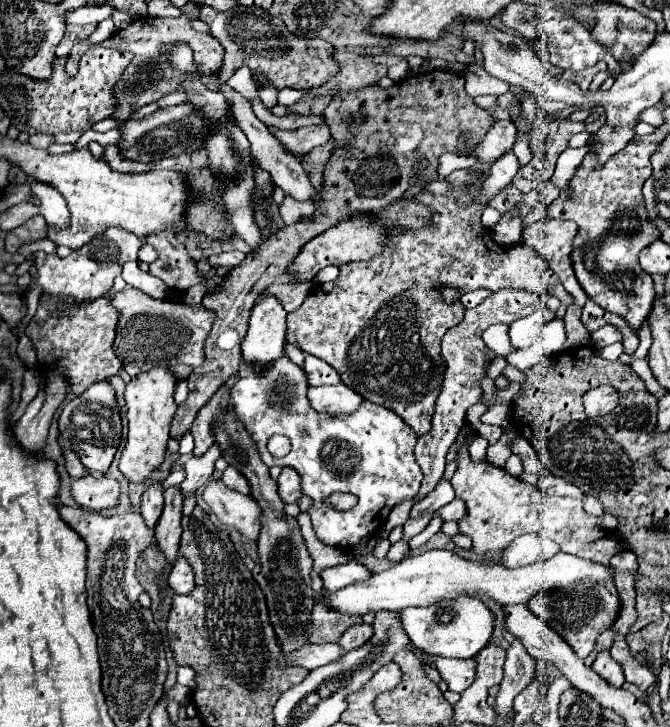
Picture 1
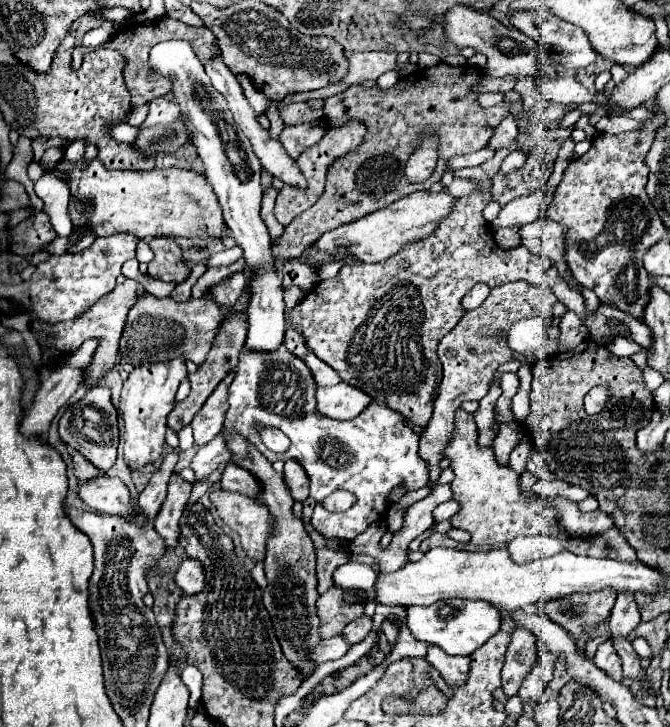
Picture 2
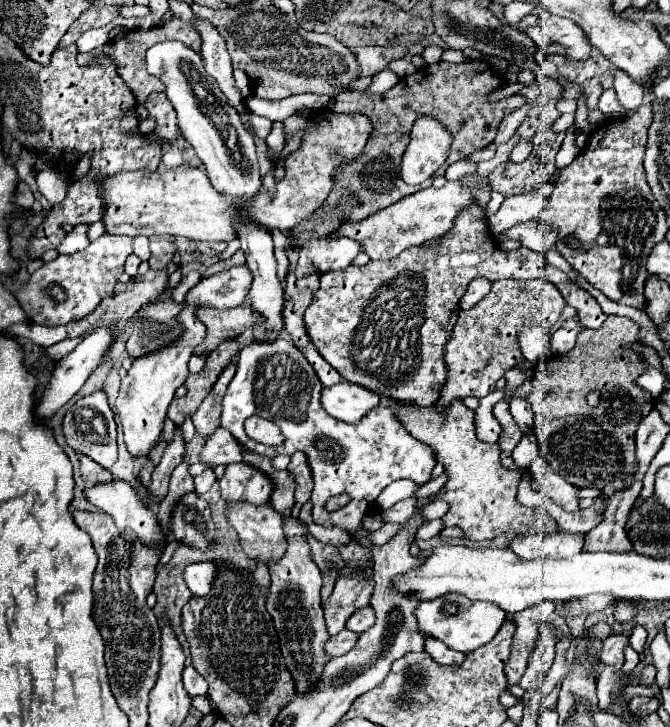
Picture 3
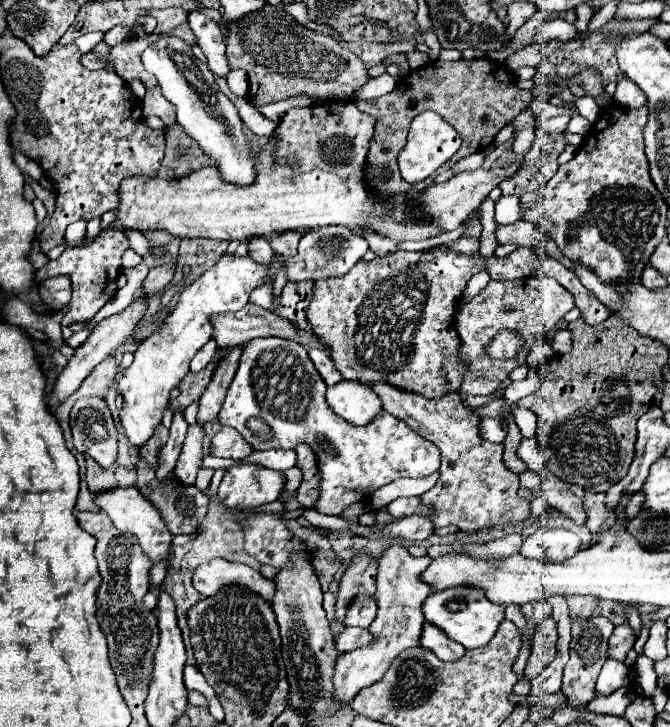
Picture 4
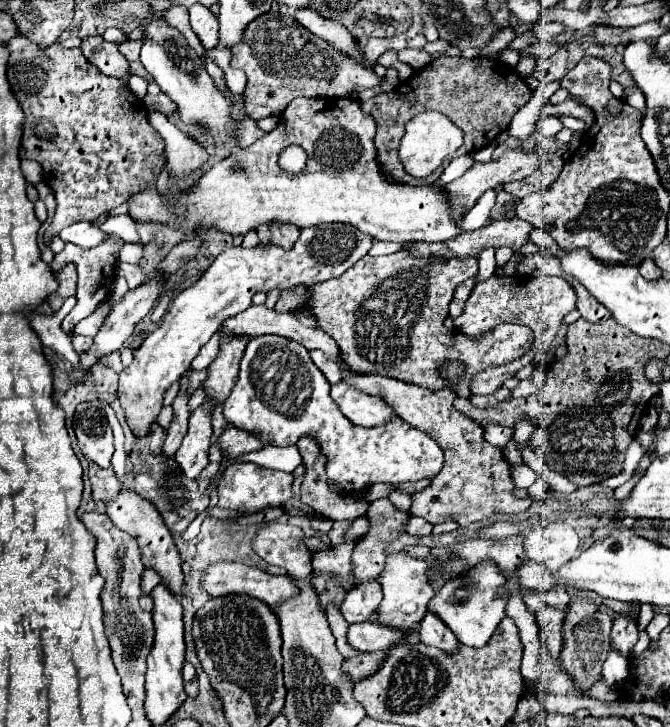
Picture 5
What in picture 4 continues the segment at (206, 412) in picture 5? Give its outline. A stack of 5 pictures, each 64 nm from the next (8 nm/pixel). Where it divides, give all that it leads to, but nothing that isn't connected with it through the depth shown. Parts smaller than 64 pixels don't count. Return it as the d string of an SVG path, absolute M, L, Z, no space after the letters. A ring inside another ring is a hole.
M200 424L188 428L182 454L174 468L174 476L180 484L194 484L194 478L198 474L198 464L202 460L200 458L202 456L202 436L204 436L204 428Z

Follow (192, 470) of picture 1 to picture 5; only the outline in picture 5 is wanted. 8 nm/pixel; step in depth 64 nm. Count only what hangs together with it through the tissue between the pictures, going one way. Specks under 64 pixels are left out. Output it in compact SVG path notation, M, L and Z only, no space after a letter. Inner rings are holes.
M226 426L220 440L218 440L218 448L224 456L230 454L232 458L238 458L244 452L254 452L254 450L264 448L264 444L260 442L258 436L254 436L250 432L240 432L240 428Z

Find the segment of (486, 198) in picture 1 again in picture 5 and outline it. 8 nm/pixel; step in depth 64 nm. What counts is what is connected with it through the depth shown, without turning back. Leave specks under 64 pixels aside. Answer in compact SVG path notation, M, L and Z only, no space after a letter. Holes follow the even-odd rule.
M550 82L550 84L540 84L538 90L534 90L534 96L530 98L530 102L516 112L516 116L512 118L510 126L508 126L508 132L510 136L518 138L520 142L528 140L534 132L534 126L536 126L536 120L540 116L540 108L546 100L550 100L550 96L560 88L560 82Z

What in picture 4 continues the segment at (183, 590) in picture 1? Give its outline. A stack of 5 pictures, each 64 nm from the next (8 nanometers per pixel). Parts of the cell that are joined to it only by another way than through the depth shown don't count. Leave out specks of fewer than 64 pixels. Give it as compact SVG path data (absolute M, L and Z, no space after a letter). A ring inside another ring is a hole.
M222 558L204 562L192 570L192 586L202 596L214 596L222 586L232 584L232 582L258 592L266 600L272 600L274 590L276 590L276 584L272 580L262 578L250 566L238 564L238 562L228 562Z

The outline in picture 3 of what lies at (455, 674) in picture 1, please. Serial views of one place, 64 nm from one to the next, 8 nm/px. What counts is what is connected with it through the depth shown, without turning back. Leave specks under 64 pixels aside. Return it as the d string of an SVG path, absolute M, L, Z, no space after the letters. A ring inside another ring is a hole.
M426 638L426 652L442 666L460 666L466 660L466 654L450 650L444 642L436 638Z

